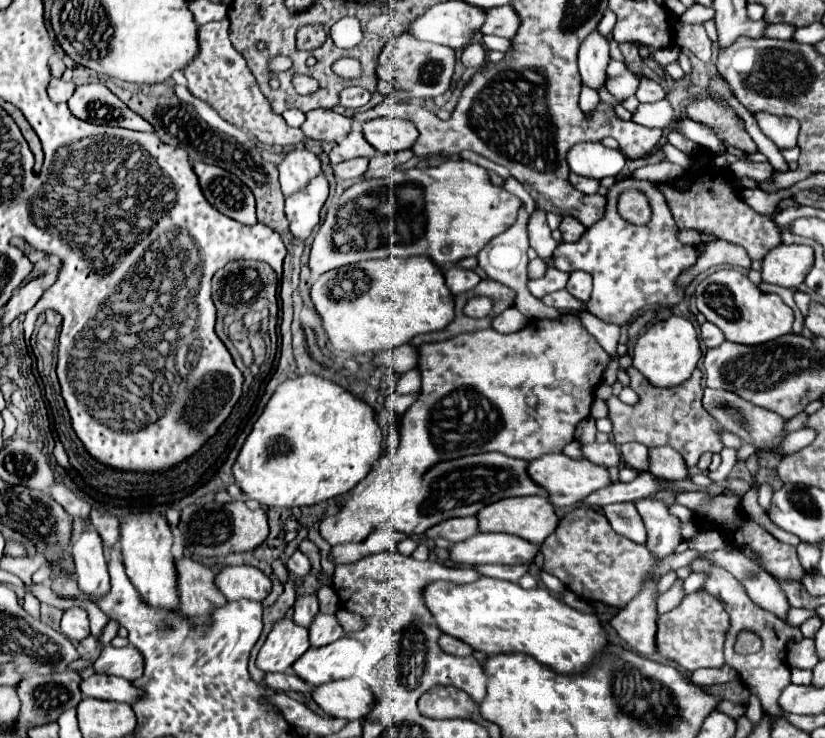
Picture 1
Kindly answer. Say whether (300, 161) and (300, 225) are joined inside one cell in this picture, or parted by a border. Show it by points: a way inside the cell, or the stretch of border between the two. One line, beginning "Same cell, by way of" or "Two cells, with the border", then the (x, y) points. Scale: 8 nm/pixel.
Two cells, with the border (285, 197), (292, 195), (295, 191), (301, 190), (312, 178), (315, 178), (315, 175), (318, 175), (321, 171)

